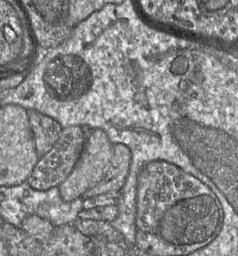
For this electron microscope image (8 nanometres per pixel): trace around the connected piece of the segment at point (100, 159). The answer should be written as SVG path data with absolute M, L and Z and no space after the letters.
M93 129L68 177L58 186L63 201L71 202L96 185L104 176L113 144L102 129Z

